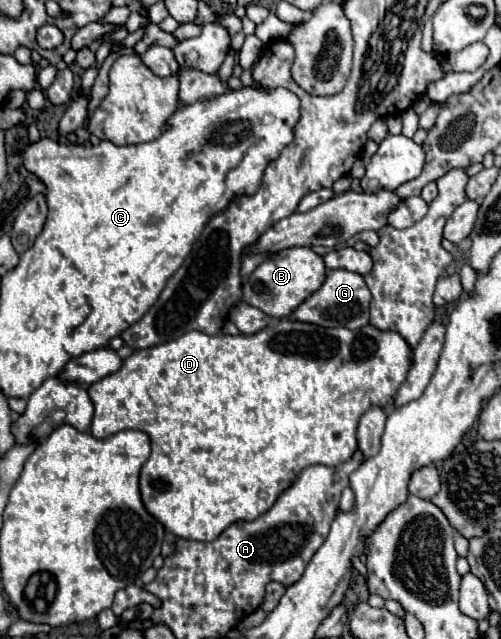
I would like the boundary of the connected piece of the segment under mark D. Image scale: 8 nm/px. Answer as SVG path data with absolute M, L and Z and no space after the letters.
M279 318L271 322L267 328L255 332L255 334L239 334L239 336L209 336L199 330L191 330L175 340L169 340L165 344L145 348L145 350L135 350L127 360L123 360L123 366L101 378L99 382L91 384L87 388L87 394L95 406L95 416L91 424L91 434L95 438L107 438L111 434L117 434L121 430L141 430L149 436L151 440L151 456L145 462L141 470L141 500L143 506L151 516L155 516L169 534L175 538L185 538L185 540L215 540L227 526L239 520L255 520L257 516L265 514L277 496L293 484L297 474L313 464L323 464L323 466L337 466L353 456L357 450L357 420L361 418L361 412L369 408L369 404L381 404L381 406L391 406L393 404L393 394L397 388L405 382L409 364L411 364L411 348L405 344L397 332L381 332L373 326L363 326L359 330L347 330L347 328L317 328L315 324L297 324L295 320L289 318Z

